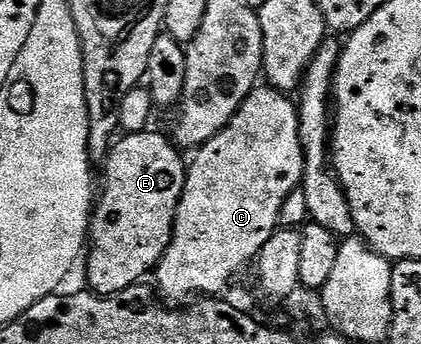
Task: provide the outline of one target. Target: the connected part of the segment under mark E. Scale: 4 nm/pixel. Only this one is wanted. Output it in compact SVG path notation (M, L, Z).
M147 131L145 133L128 133L119 136L113 142L112 148L105 158L106 174L102 177L102 189L100 185L100 196L97 198L96 204L92 209L92 220L90 222L90 231L88 234L88 256L86 261L86 281L91 290L97 293L100 297L117 298L118 294L123 293L125 289L133 289L135 285L143 280L142 277L146 272L157 270L158 262L162 260L162 256L166 254L166 248L170 245L170 239L174 236L174 216L178 210L178 204L182 198L184 191L184 183L186 182L187 162L182 162L183 154L180 152L179 146L175 144L169 136L166 137L162 133L154 133L155 131Z

